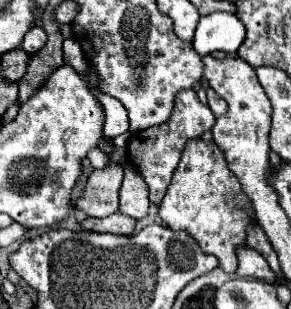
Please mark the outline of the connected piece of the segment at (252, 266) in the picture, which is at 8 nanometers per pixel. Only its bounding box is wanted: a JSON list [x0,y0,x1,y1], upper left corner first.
[236,245,274,283]

